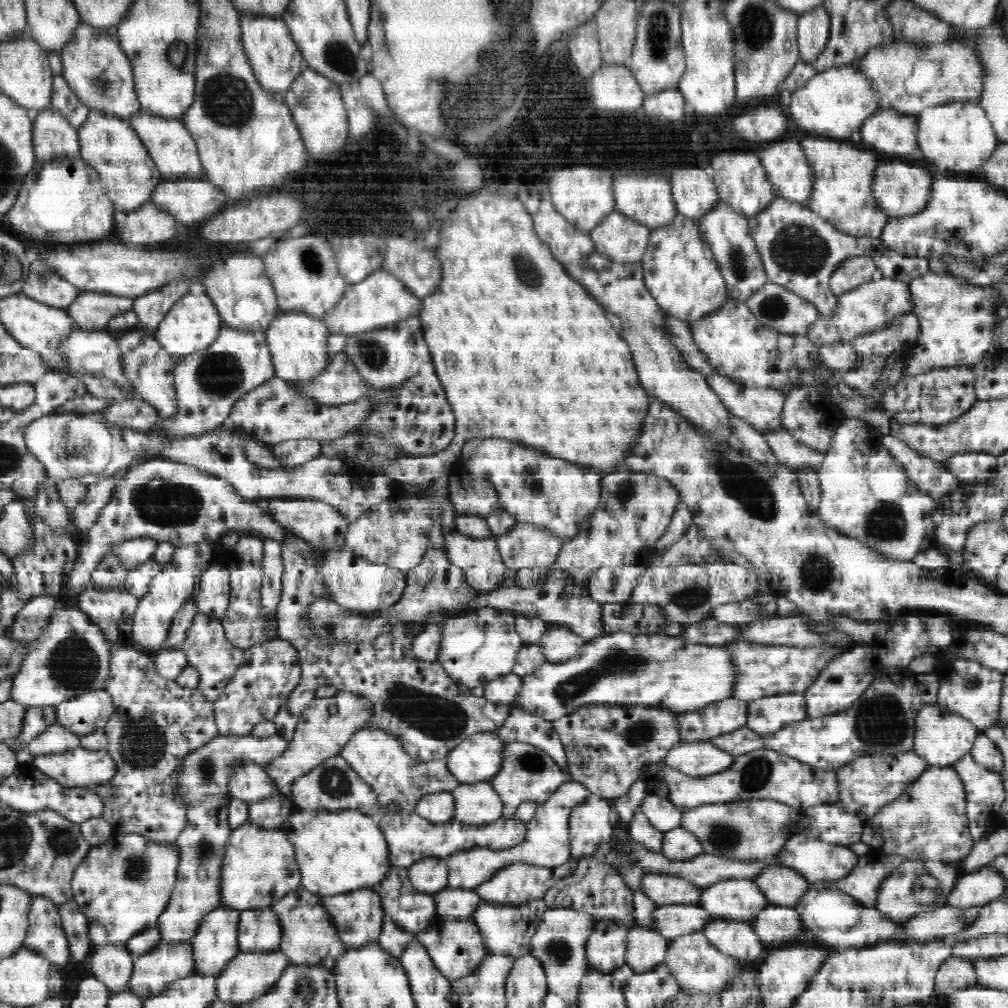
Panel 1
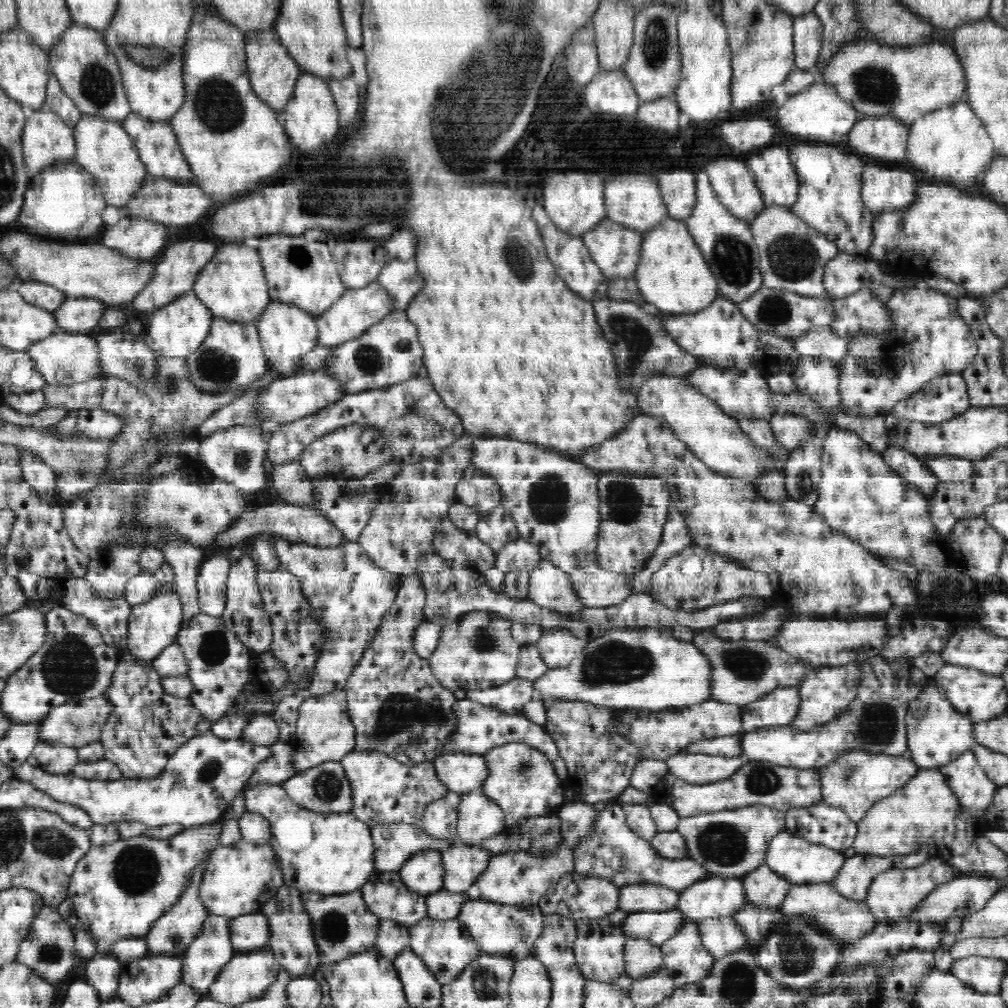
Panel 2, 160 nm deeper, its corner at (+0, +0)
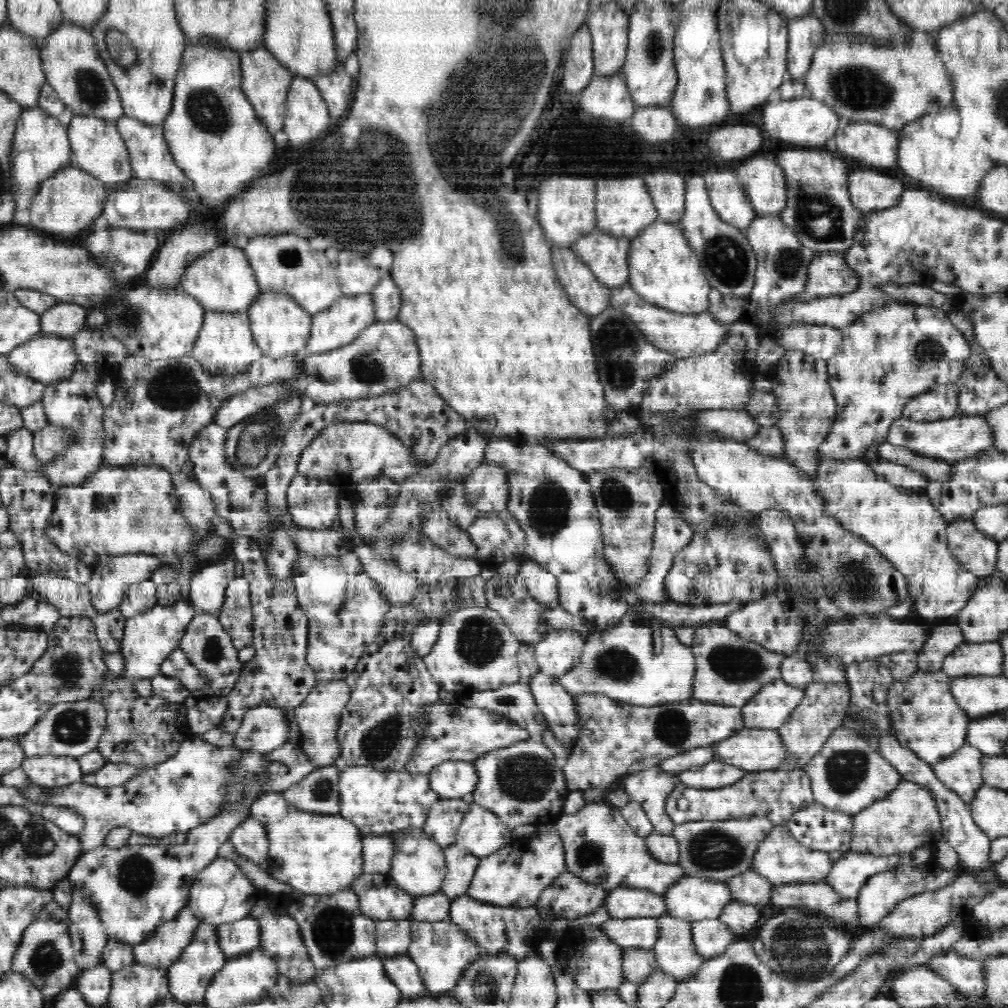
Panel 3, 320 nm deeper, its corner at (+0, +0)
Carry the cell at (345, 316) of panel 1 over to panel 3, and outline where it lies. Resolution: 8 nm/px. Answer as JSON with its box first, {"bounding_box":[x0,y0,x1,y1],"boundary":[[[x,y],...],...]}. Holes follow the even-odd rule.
{"bounding_box":[302,293,375,355],"boundary":[[[371,293],[342,296],[330,308],[312,315],[311,335],[302,349],[304,355],[322,354],[352,342],[375,322]]]}

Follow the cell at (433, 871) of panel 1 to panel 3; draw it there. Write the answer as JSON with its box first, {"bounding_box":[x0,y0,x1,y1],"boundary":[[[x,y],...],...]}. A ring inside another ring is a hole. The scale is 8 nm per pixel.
{"bounding_box":[388,828,447,898],"boundary":[[[415,828],[413,831],[422,845],[413,856],[394,852],[388,874],[398,888],[418,898],[441,891],[447,866],[443,848],[428,837],[423,828]]]}

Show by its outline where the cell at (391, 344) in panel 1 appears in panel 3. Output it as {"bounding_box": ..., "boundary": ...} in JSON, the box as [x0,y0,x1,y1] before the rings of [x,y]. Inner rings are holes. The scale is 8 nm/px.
{"bounding_box":[303,318,420,405],"boundary":[[[397,318],[386,322],[374,322],[346,346],[322,354],[304,355],[303,372],[307,374],[304,394],[312,399],[314,405],[328,405],[396,393],[399,387],[410,384],[420,376],[420,365],[417,340],[409,326]]]}

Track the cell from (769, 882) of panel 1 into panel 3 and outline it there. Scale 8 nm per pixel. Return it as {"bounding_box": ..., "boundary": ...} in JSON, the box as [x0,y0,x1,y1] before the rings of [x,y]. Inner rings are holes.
{"bounding_box":[725,870,774,905],"boundary":[[[752,870],[730,878],[725,884],[728,884],[732,893],[732,901],[748,905],[768,905],[770,894],[774,890],[768,879]]]}

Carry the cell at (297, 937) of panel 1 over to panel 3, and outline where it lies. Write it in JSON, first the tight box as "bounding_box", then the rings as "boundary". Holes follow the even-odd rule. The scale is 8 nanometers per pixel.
{"bounding_box":[251,900,316,983],"boundary":[[[260,900],[252,908],[251,918],[256,919],[260,925],[260,946],[262,952],[270,955],[276,963],[278,972],[282,976],[288,976],[290,980],[303,983],[314,978],[316,970],[312,959],[309,958],[308,949],[304,945],[300,927],[296,920],[288,914],[276,914],[266,901]]]}

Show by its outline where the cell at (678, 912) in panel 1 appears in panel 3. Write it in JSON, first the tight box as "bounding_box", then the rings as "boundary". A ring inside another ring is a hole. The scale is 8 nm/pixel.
{"bounding_box":[600,919,660,949],"boundary":[[[611,919],[600,925],[606,937],[622,949],[653,949],[660,938],[658,919]]]}

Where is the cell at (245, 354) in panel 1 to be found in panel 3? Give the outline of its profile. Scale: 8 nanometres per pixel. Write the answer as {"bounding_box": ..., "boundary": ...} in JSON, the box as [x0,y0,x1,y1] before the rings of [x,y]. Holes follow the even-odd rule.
{"bounding_box":[189,311,263,375],"boundary":[[[207,311],[198,338],[189,354],[200,362],[204,371],[212,375],[243,373],[253,362],[263,357],[261,348],[258,348],[254,342],[249,316],[246,312]]]}

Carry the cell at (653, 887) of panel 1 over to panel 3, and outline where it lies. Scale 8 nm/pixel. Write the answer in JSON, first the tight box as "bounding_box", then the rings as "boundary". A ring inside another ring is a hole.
{"bounding_box":[603,888,666,919],"boundary":[[[620,888],[608,891],[603,904],[610,919],[656,918],[666,914],[666,901],[662,894],[645,889]]]}

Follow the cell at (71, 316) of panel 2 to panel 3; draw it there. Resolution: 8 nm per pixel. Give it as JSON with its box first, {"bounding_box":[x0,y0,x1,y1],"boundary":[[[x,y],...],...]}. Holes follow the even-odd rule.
{"bounding_box":[40,303,87,337],"boundary":[[[56,303],[41,313],[40,334],[72,337],[86,328],[87,309],[79,304]]]}

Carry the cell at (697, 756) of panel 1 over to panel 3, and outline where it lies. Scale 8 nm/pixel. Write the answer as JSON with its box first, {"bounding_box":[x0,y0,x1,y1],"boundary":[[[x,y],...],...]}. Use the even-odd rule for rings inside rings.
{"bounding_box":[678,760,747,789],"boundary":[[[712,760],[706,764],[694,766],[690,770],[680,772],[678,778],[686,786],[696,787],[697,789],[716,789],[738,782],[747,773],[747,771],[737,766]]]}

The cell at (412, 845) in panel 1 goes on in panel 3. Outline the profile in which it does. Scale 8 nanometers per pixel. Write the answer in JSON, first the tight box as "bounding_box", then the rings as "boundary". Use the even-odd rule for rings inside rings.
{"bounding_box":[363,833,395,874],"boundary":[[[390,833],[363,836],[363,874],[390,872],[395,840]]]}

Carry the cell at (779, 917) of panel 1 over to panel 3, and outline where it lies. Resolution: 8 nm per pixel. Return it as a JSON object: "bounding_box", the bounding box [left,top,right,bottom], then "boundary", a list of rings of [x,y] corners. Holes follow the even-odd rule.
{"bounding_box":[719,901,762,936],"boundary":[[[732,901],[724,908],[719,920],[732,930],[735,936],[750,935],[750,932],[759,926],[758,921],[762,914],[760,908],[758,905]]]}

